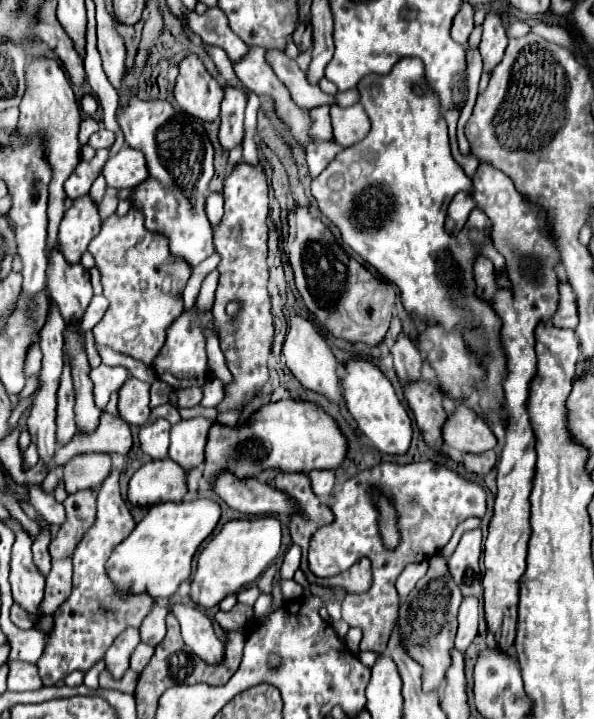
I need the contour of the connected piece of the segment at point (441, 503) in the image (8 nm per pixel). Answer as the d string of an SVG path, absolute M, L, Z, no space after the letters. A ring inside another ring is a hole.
M416 461L406 465L380 463L348 479L334 493L332 511L336 517L334 523L320 527L310 541L310 571L316 577L334 577L350 569L362 557L372 561L372 587L366 593L344 597L342 619L350 627L362 629L360 651L384 653L396 623L396 609L400 605L400 597L394 589L396 577L408 563L420 563L434 557L450 541L458 523L468 517L484 517L486 491L478 483L466 481L454 471L448 471L432 461ZM380 495L388 497L398 513L396 527L400 533L400 543L396 549L388 549L382 541L378 511Z

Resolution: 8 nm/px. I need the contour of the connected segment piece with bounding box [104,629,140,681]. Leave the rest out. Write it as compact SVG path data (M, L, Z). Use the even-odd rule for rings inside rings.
M126 629L124 633L120 633L120 637L116 637L116 641L112 643L104 657L106 671L112 675L112 679L120 681L124 677L124 673L130 667L130 655L134 653L138 643L140 643L138 629Z

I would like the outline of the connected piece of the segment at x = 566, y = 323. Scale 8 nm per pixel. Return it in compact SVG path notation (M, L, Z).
M560 283L560 309L552 317L552 325L564 327L564 329L576 329L578 325L578 301L570 285Z

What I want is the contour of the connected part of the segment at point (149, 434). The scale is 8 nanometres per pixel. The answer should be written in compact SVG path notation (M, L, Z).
M158 419L152 425L140 427L140 449L150 455L152 459L166 459L168 457L168 435L170 435L170 423L164 419Z

